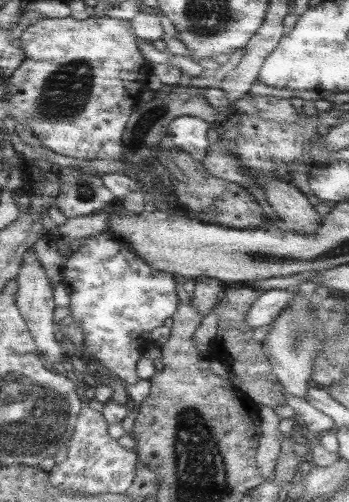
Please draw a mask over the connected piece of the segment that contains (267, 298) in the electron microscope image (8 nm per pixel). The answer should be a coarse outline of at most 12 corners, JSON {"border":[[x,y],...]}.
{"border":[[288,289],[264,290],[244,318],[269,325],[293,301]]}

